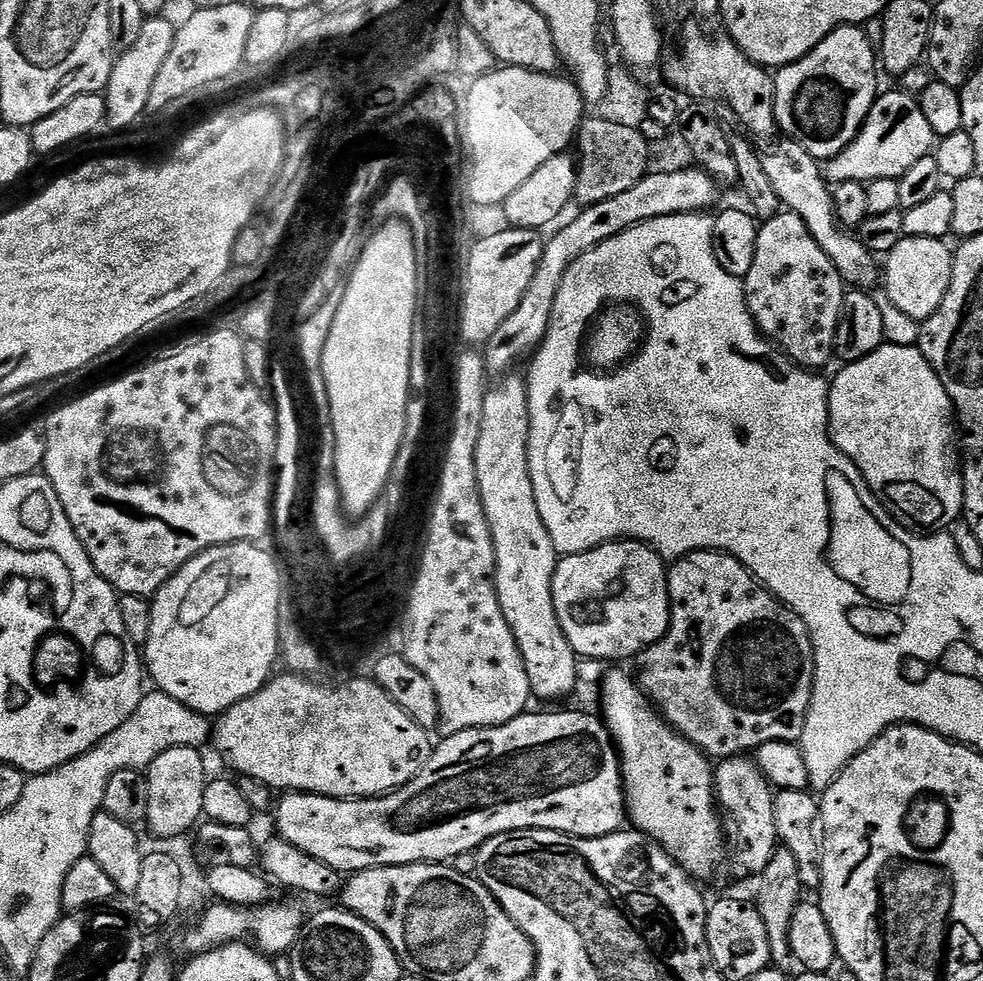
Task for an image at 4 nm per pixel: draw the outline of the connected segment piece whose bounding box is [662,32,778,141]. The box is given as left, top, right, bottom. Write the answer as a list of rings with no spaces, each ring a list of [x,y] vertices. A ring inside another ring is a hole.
[[[696,32],[685,38],[684,53],[681,54],[680,60],[672,60],[667,64],[668,61],[663,65],[662,73],[664,72],[665,78],[677,88],[677,93],[685,92],[686,95],[692,96],[688,98],[696,102],[720,100],[716,102],[734,110],[734,114],[738,114],[740,119],[740,128],[757,141],[768,140],[772,135],[777,135],[774,102],[776,81],[773,73],[746,58],[744,51],[732,41],[731,36],[703,36],[702,33]]]

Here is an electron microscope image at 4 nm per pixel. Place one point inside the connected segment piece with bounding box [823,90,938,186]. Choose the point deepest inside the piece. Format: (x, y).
(895, 134)

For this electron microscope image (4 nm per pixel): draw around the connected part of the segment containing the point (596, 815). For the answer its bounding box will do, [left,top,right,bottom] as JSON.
[275,711,626,874]

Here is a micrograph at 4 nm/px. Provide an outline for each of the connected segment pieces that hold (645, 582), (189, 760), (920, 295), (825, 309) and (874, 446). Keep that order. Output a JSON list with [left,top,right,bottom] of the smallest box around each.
[[552,540,672,660],[142,746,206,840],[882,236,953,322],[742,210,846,370],[828,342,964,534]]

